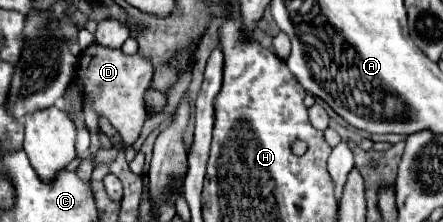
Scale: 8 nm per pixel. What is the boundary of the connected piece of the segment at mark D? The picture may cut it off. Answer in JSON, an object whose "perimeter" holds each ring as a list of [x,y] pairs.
{"perimeter":[[[98,44],[88,46],[78,54],[74,72],[72,72],[72,90],[64,96],[70,102],[72,110],[82,112],[86,102],[92,102],[92,110],[98,118],[106,118],[128,146],[125,157],[130,163],[137,152],[132,144],[137,140],[146,120],[146,106],[144,106],[144,92],[152,82],[152,62],[142,54],[126,56],[122,50],[110,50]]]}

